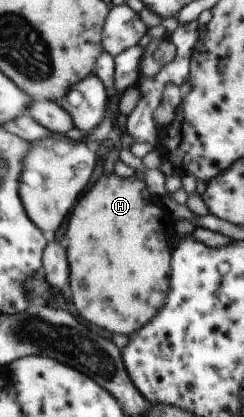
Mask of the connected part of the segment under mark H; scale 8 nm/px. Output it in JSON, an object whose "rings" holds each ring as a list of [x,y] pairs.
{"rings":[[[116,173],[103,174],[95,181],[95,185],[81,199],[78,199],[75,209],[69,216],[67,225],[67,259],[69,263],[69,281],[70,281],[70,297],[73,299],[73,305],[79,311],[80,317],[85,321],[107,329],[109,333],[119,333],[119,335],[131,335],[137,333],[144,325],[147,325],[163,307],[165,297],[169,291],[169,269],[171,269],[171,247],[169,247],[169,239],[173,235],[172,225],[169,225],[169,217],[165,213],[165,209],[161,205],[157,205],[157,201],[153,201],[151,193],[147,191],[144,181],[139,181],[136,176],[123,178]]]}

